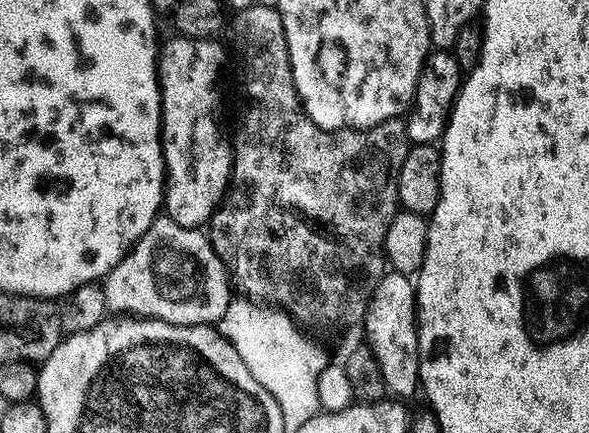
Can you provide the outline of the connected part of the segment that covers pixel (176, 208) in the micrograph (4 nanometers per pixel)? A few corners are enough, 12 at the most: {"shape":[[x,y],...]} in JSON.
{"shape":[[223,50],[159,51],[165,214],[210,223],[231,180]]}

